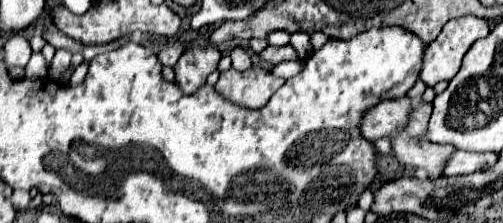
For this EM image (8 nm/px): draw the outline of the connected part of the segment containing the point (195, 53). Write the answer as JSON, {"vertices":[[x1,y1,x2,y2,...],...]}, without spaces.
{"vertices":[[210,44,188,48,174,66,176,84,182,86,186,94,192,94,202,84,206,84,206,76,216,70,218,62,220,62,220,52]]}

